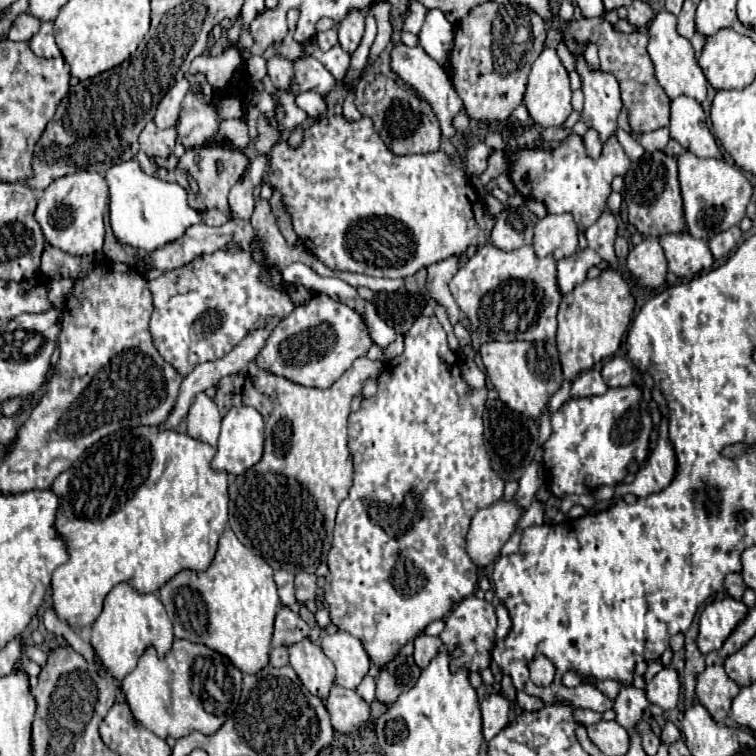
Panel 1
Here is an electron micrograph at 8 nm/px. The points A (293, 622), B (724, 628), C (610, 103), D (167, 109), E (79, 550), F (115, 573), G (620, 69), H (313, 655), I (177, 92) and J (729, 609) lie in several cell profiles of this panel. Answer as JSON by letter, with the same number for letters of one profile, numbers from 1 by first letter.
{"A":1,"B":2,"C":3,"D":4,"E":5,"F":5,"G":6,"H":7,"I":4,"J":2}

